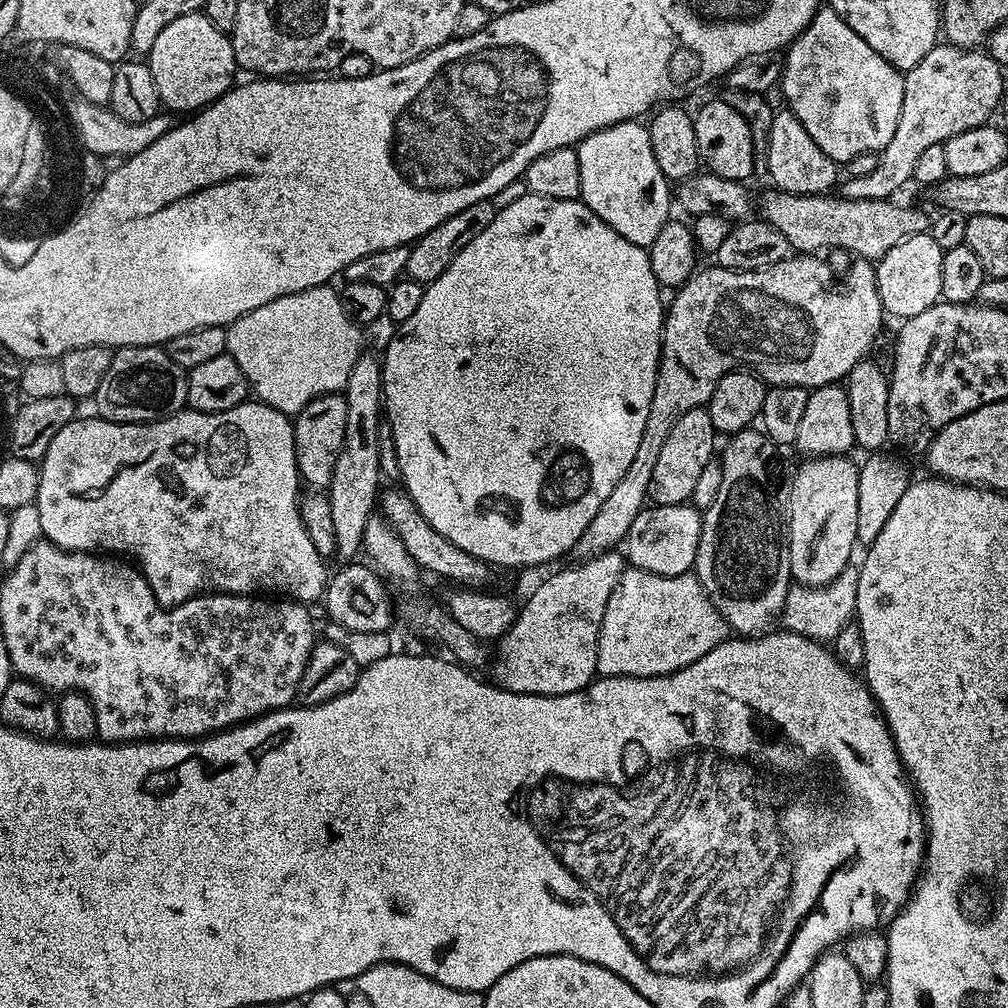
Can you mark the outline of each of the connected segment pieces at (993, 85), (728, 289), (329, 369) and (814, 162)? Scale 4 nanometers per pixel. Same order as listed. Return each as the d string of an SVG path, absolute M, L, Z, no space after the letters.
M947 42L937 43L935 48L930 50L930 54L926 54L926 58L922 58L922 62L918 62L918 66L914 66L906 73L903 73L904 78L904 97L902 98L902 114L898 114L898 126L894 130L894 138L890 138L890 142L886 142L886 146L880 149L878 153L878 166L874 170L870 170L870 174L862 174L861 176L848 176L845 179L842 195L847 200L887 200L895 197L896 191L903 186L904 183L909 183L914 174L914 166L918 163L918 157L926 151L929 146L935 144L943 144L944 141L954 138L958 134L962 134L966 130L974 130L975 128L983 128L989 123L988 120L992 116L992 111L1000 104L1000 72L1002 72L1002 65L994 59L987 51L973 50L972 48L957 48L956 45Z
M792 254L787 260L769 268L759 268L756 272L735 272L732 268L719 266L701 267L685 284L680 285L673 295L677 296L670 300L666 308L664 335L660 341L660 367L656 370L654 398L650 402L650 414L646 414L642 442L638 442L630 470L622 474L622 482L614 486L610 498L606 498L598 514L594 514L594 522L586 526L582 538L578 538L572 547L571 555L577 556L577 561L593 560L595 556L623 545L630 530L630 522L634 522L634 518L638 518L638 514L646 507L648 487L654 478L658 453L670 430L674 430L674 422L678 422L678 418L690 410L705 407L714 394L714 386L718 386L726 373L743 366L754 370L761 380L772 386L793 384L799 388L821 388L843 381L848 371L871 353L868 351L872 343L878 340L881 331L872 328L872 324L864 320L864 308L856 308L856 296L864 300L864 292L868 292L864 277L865 261L860 258L851 261L852 286L846 292L839 292L836 288L824 288L823 278L816 276L816 259L812 254Z
M332 286L311 288L298 294L274 298L274 302L266 302L266 306L258 306L258 310L250 310L250 314L227 325L227 330L227 355L238 362L255 399L283 412L289 418L295 417L296 413L320 396L343 393L350 378L350 370L354 370L354 362L358 362L362 355L363 348L360 347L364 344L361 325L355 324L346 310L342 310L340 293Z
M791 110L776 112L774 126L770 126L770 154L766 171L773 180L775 187L782 192L798 194L799 196L818 196L833 191L836 184L837 161L831 160L820 149L818 142L806 134L806 126L798 122Z

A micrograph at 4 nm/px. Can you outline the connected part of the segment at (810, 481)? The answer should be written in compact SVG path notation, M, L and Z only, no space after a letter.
M847 455L839 456L818 456L808 458L804 465L797 470L796 473L791 473L790 487L788 490L788 511L786 513L786 535L788 537L788 549L790 550L790 570L792 571L792 580L798 584L808 584L813 588L819 584L828 584L834 578L838 578L838 574L842 574L844 568L849 567L852 556L852 547L857 547L856 531L858 530L858 484L859 472L857 461L854 462Z

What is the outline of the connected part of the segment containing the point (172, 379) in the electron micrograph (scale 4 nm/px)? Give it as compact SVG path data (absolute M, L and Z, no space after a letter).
M163 347L117 348L113 351L110 370L102 378L94 397L95 415L115 424L142 424L173 416L188 403L188 372L168 357Z

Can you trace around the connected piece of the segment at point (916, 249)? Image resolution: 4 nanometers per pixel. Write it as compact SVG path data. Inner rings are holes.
M931 231L914 234L898 246L886 250L886 254L875 261L878 296L889 317L907 318L930 310L930 306L942 300L942 258L945 249L934 242Z

